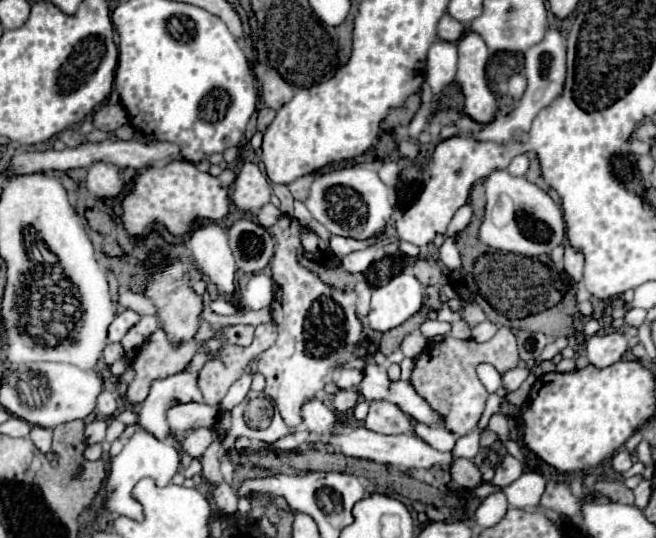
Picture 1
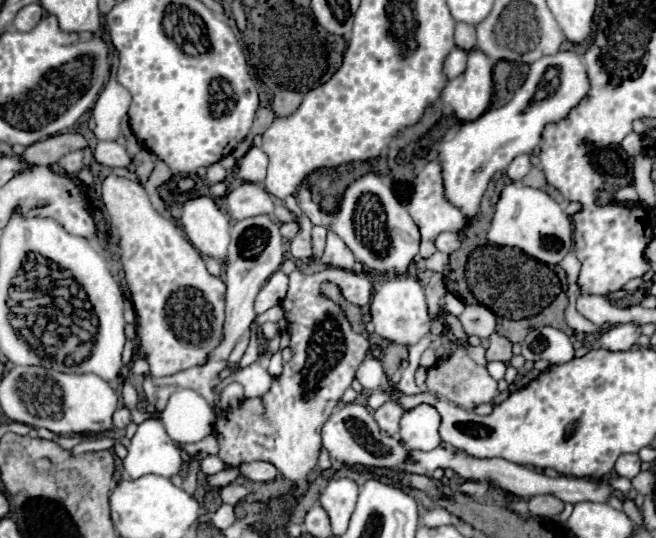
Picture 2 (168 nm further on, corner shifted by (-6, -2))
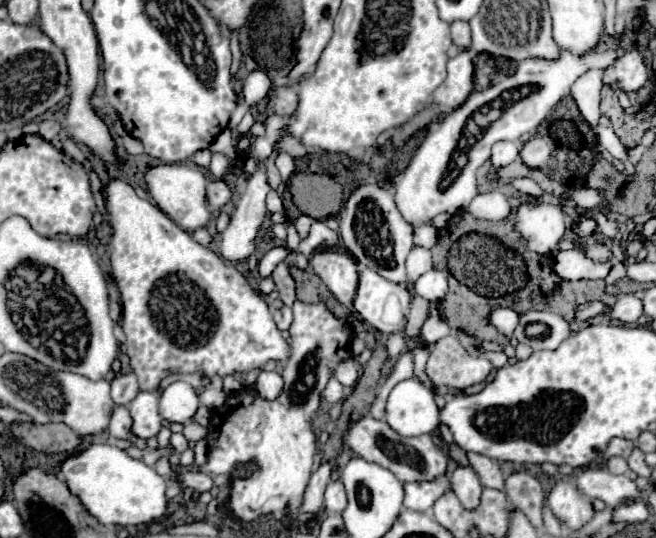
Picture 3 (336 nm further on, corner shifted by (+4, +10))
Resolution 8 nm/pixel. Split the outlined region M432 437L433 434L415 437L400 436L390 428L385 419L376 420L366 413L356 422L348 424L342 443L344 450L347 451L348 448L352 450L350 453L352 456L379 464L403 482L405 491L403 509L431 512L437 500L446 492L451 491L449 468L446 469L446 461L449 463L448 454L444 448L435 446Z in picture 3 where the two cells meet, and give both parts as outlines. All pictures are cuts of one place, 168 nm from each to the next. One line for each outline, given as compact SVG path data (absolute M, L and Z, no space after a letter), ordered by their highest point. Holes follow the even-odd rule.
M369 413L356 422L348 424L344 431L342 443L344 450L352 450L352 456L363 458L367 462L379 464L382 468L390 470L400 482L429 481L441 474L448 473L446 461L449 463L448 454L444 448L435 446L433 434L422 436L400 436L390 428L385 419L376 420Z
M448 473L441 474L429 481L403 483L405 496L403 509L416 512L431 512L437 500L446 492L451 491Z

